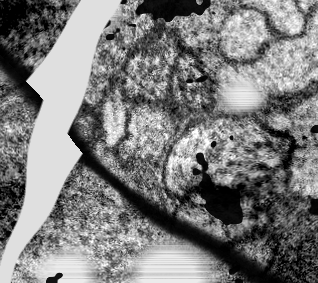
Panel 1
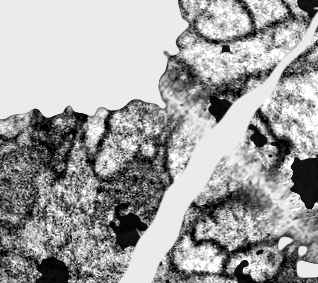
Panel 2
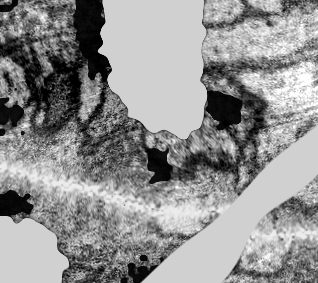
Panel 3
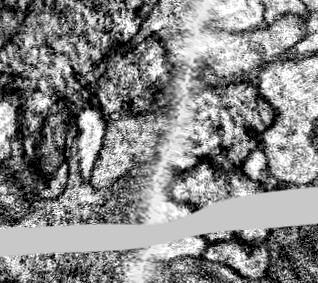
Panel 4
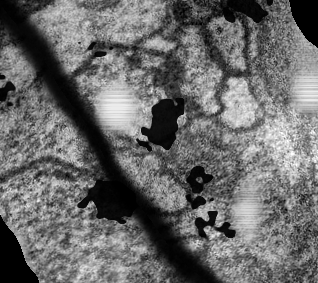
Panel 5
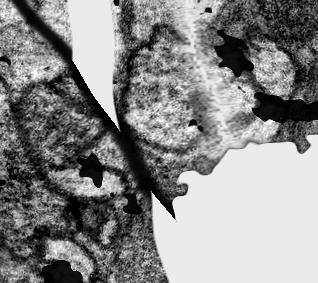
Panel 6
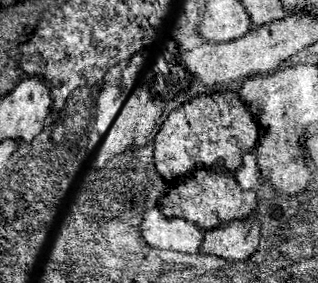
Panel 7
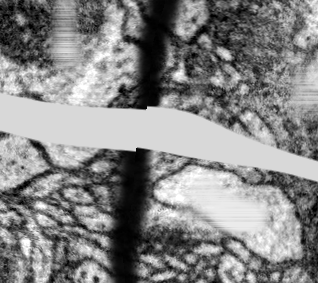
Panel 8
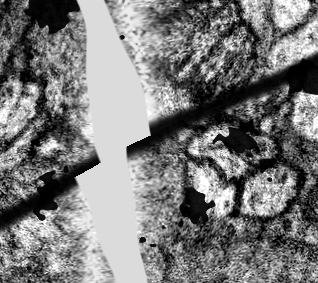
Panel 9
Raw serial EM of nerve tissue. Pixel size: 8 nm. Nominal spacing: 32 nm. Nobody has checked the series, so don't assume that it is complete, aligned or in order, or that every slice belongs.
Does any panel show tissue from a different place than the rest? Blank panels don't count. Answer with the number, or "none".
8

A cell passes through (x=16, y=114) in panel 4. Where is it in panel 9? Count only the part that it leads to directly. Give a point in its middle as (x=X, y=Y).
(x=9, y=110)

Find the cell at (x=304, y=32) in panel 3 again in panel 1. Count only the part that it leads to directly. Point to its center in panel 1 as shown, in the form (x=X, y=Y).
(x=287, y=67)

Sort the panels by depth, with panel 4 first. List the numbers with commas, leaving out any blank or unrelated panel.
4, 5, 2, 7, 3, 1, 6, 9

